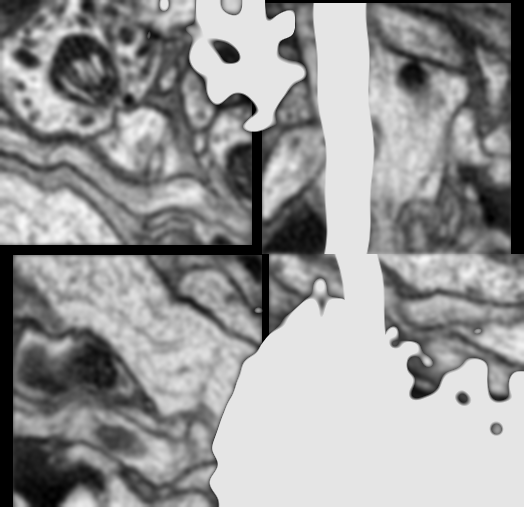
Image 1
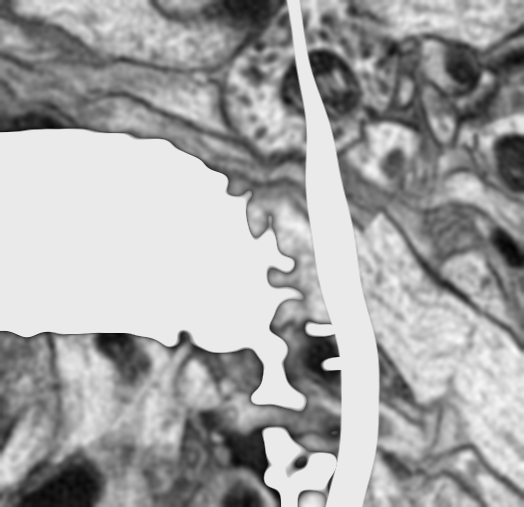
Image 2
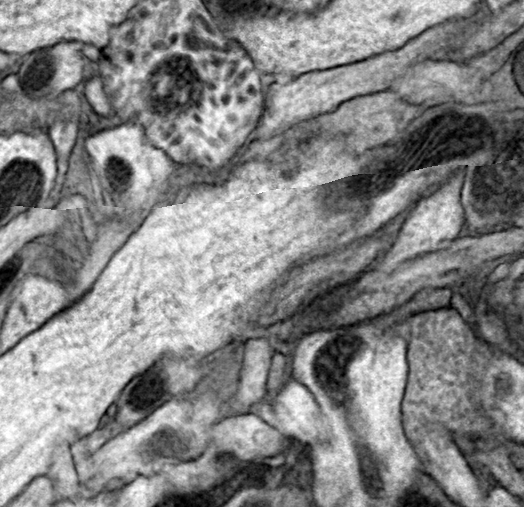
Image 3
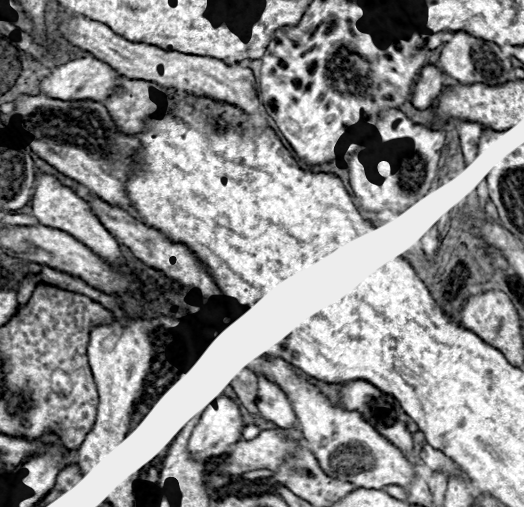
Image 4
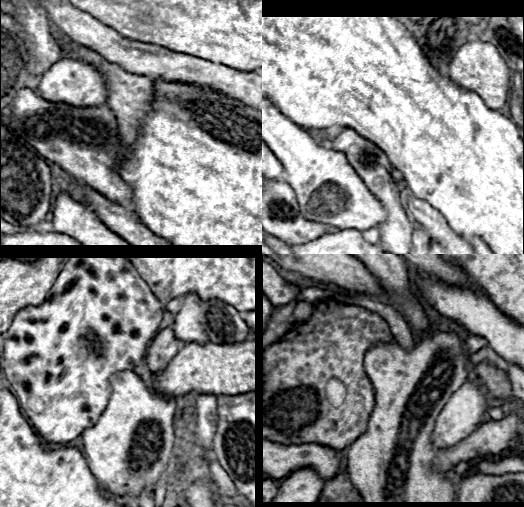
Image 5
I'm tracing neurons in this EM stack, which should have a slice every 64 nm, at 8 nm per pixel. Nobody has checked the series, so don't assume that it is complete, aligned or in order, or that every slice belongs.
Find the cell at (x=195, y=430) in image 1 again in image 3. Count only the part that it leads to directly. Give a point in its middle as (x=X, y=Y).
(x=64, y=482)

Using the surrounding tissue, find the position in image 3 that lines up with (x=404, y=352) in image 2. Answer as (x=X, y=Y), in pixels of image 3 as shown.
(x=106, y=379)

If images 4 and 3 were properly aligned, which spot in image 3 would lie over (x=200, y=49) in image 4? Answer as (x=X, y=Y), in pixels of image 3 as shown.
(x=325, y=61)

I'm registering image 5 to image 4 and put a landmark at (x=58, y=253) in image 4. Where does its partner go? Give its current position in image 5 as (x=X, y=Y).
(x=338, y=268)

